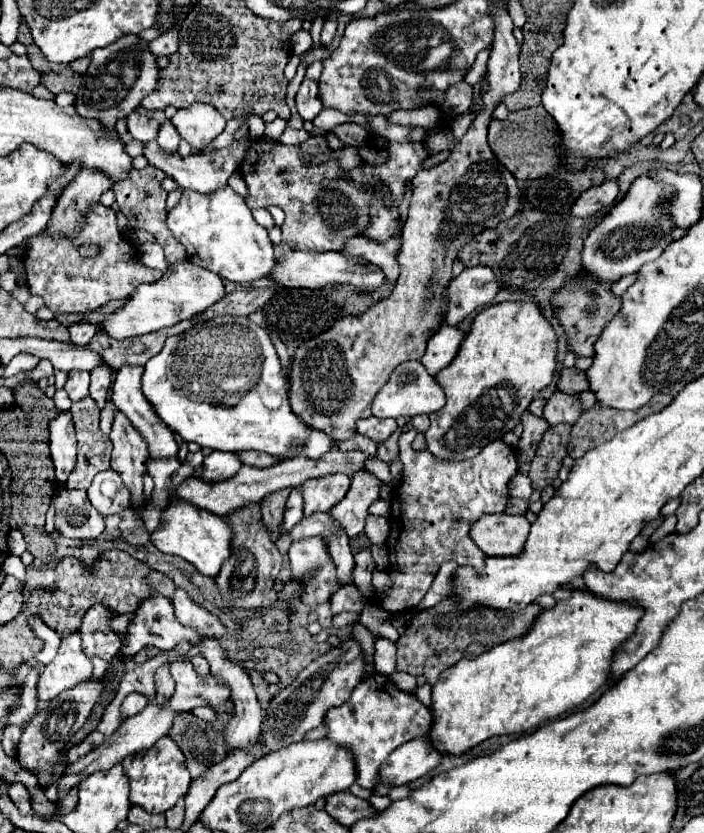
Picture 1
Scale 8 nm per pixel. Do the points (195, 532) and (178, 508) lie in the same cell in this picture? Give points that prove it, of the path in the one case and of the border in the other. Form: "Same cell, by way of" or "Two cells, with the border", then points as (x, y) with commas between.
Same cell, by way of (186, 510)

